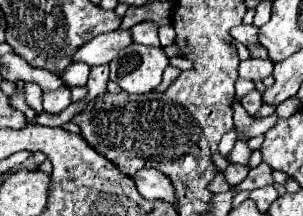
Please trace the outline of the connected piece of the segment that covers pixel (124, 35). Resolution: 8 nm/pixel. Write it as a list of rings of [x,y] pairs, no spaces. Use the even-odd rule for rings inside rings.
[[[114,30],[108,34],[100,34],[96,38],[92,38],[90,42],[86,42],[84,46],[80,46],[74,52],[74,62],[86,62],[90,66],[98,66],[98,64],[108,64],[112,58],[116,58],[116,54],[128,46],[132,42],[130,32],[128,30]]]

